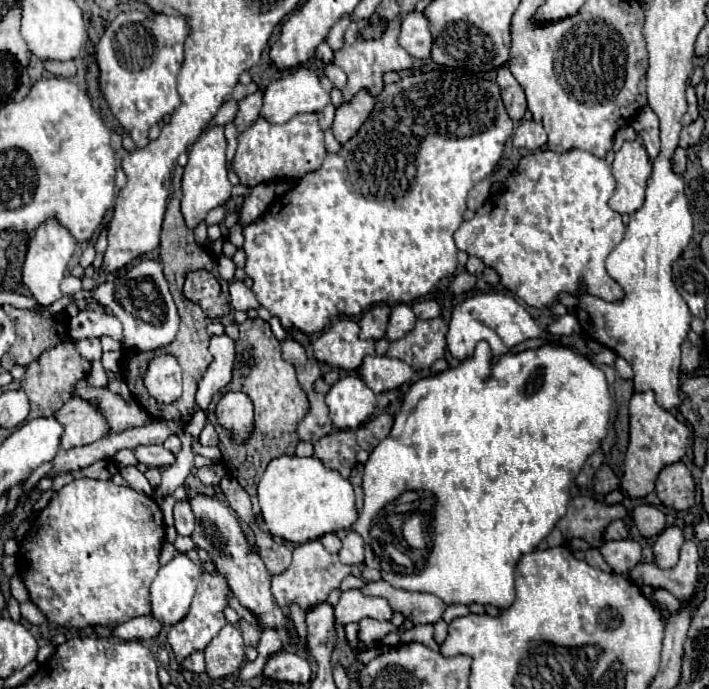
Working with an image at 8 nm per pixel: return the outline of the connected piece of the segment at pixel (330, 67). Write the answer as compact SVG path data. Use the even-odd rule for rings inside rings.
M325 64L325 76L337 86L337 88L345 88L345 82L347 82L347 76L345 76L345 72L339 68L339 66L335 66L335 64Z

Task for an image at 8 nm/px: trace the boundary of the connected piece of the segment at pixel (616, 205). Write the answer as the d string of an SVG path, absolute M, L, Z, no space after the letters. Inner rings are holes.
M637 140L625 142L615 154L611 168L617 188L609 200L609 206L619 214L633 214L643 206L645 182L651 176L647 150Z

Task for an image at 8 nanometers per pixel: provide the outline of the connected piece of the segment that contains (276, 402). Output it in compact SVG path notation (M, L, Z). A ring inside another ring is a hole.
M261 318L255 320L245 320L243 324L231 324L225 328L227 336L231 336L237 344L237 358L235 358L235 366L233 366L233 378L227 384L227 388L223 388L223 392L245 392L249 398L253 398L255 404L255 432L251 434L251 438L245 444L235 444L231 440L231 434L225 430L219 430L217 426L217 434L219 434L219 450L221 450L221 462L225 468L235 468L233 476L237 478L237 482L245 488L245 492L249 496L257 494L257 482L263 474L263 470L267 468L267 464L277 458L277 456L293 456L295 454L295 446L297 446L297 424L299 420L303 420L303 416L307 414L309 402L307 402L307 394L301 390L297 376L295 376L295 368L285 362L281 358L281 342L271 334L271 328L267 322L263 322Z

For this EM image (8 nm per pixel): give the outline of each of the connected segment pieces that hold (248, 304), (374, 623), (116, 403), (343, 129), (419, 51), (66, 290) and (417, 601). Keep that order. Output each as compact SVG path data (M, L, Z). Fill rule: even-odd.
M235 280L235 282L229 286L229 292L231 292L231 306L233 306L235 310L247 312L247 310L257 310L257 308L259 308L257 298L253 296L253 292L251 292L243 282L237 282L237 280Z
M363 618L359 622L359 640L363 646L369 646L373 640L381 640L383 636L387 636L389 632L395 632L397 628L385 620L385 622L379 622L379 620L373 620L373 618Z
M83 378L77 382L73 394L99 406L113 432L121 432L121 430L127 430L133 426L149 424L149 416L135 400L125 402L119 394L113 394L107 386L105 388L91 388L87 384L87 380Z
M357 92L349 102L343 102L337 108L335 122L333 122L333 134L341 144L345 144L349 138L357 134L361 124L371 114L373 104L375 104L375 98L369 92Z
M411 12L405 16L399 44L413 56L413 58L429 58L431 54L431 32L429 20L421 12Z
M74 276L65 277L60 285L63 294L73 294L82 290L82 280Z
M385 580L369 582L369 584L365 584L365 588L361 592L367 596L387 598L393 612L407 616L413 624L435 624L447 608L447 604L433 594L399 590L399 588L393 588L391 584L387 584Z

